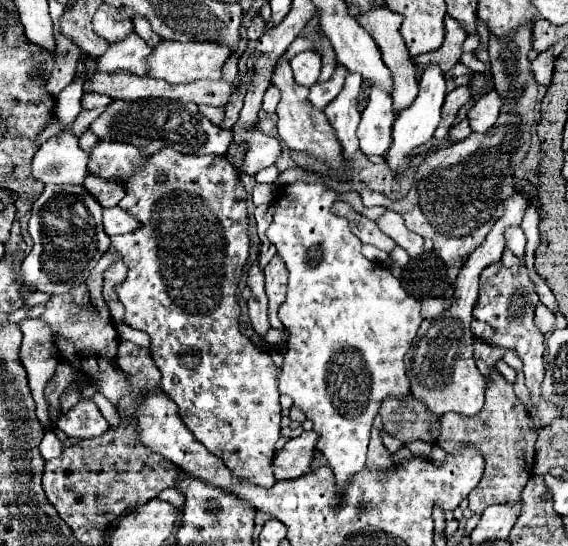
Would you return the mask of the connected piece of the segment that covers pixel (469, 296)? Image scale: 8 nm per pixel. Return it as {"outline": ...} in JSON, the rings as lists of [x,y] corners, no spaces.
{"outline":[[[513,192],[505,200],[505,212],[495,222],[491,232],[487,234],[485,242],[469,256],[467,264],[461,268],[457,282],[455,282],[455,300],[449,310],[445,310],[441,316],[433,320],[423,320],[421,328],[405,356],[407,376],[411,380],[411,392],[427,402],[429,410],[437,416],[445,412],[457,412],[461,416],[475,416],[483,408],[483,394],[485,394],[485,378],[477,370],[475,358],[473,358],[473,334],[469,330],[471,324],[471,310],[477,300],[477,286],[479,286],[479,274],[483,268],[487,268],[491,262],[497,262],[505,248],[505,236],[503,230],[507,226],[519,226],[527,208],[529,196],[525,192]]]}

